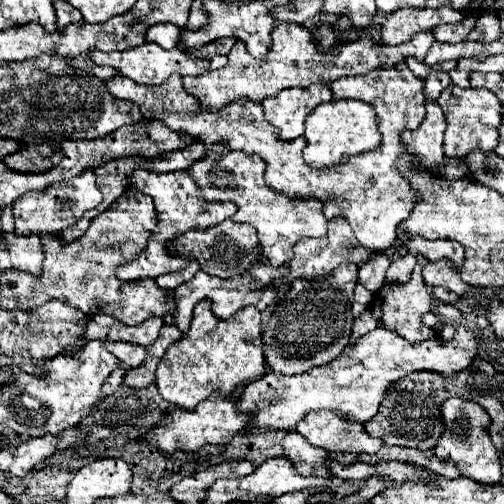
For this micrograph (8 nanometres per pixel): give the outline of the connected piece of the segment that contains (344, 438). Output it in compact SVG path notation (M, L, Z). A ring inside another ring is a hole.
M317 410L317 412L309 412L299 424L297 424L297 432L307 438L313 446L325 448L327 452L353 452L353 454L373 454L379 452L379 448L383 446L381 440L371 438L365 430L363 424L353 422L345 416L341 416L341 412L333 412L333 410Z

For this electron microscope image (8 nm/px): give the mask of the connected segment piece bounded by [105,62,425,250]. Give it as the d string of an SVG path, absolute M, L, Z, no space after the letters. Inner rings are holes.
M405 62L393 68L373 70L365 76L341 78L329 84L333 100L353 98L375 106L379 116L379 132L383 140L377 150L357 154L349 158L349 162L345 164L323 170L315 170L301 160L301 148L305 148L303 136L289 142L277 140L277 128L273 128L265 120L261 104L253 104L251 100L237 100L235 104L241 102L241 110L235 104L227 104L217 112L203 110L199 100L187 94L187 90L183 88L181 76L171 76L165 84L157 88L137 84L121 74L115 74L111 80L105 82L105 86L109 88L111 96L135 102L147 120L161 120L171 130L183 130L193 140L199 140L203 144L225 144L229 150L241 150L261 156L267 162L265 182L271 188L285 194L319 198L325 204L323 214L327 216L327 220L333 220L337 216L345 218L353 228L353 234L359 240L359 244L369 250L391 248L397 240L397 224L411 214L415 202L419 200L415 188L401 176L401 170L397 168L399 156L413 156L405 150L401 142L401 132L419 128L421 120L425 118L425 80L417 78Z

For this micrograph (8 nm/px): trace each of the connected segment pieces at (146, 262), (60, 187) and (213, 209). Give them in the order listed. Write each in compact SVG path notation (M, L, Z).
M153 232L149 238L147 248L139 254L137 262L129 262L117 268L117 276L121 280L139 280L139 278L157 278L159 274L171 273L185 268L189 264L189 258L179 258L179 256L169 256L167 248L167 234L163 232Z
M85 172L81 176L75 176L71 180L53 184L45 188L43 192L25 192L25 196L19 196L13 204L15 214L15 234L17 236L29 236L29 234L59 234L61 230L75 226L79 218L101 204L103 196L95 184L95 174Z
M139 168L139 170L135 170L131 174L131 186L137 188L139 192L143 192L143 194L149 194L153 198L159 220L187 220L187 222L191 220L191 224L203 222L205 228L209 228L209 226L215 226L215 224L231 218L237 212L235 204L207 202L201 196L195 180L185 170L169 172L169 174L157 174L157 172L149 172L149 170Z

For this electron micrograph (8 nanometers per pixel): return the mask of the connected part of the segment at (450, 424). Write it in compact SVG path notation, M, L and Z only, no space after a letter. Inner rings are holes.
M463 396L449 398L441 406L441 420L445 420L445 432L439 436L435 444L435 454L441 460L451 460L457 464L463 476L469 476L481 484L497 484L501 480L501 462L499 452L489 436L489 414L473 400L465 400Z

